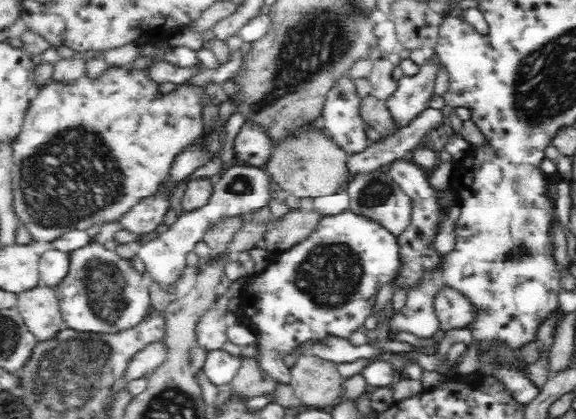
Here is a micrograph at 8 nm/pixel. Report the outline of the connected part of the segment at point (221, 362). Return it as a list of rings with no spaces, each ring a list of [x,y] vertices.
[[[220,349],[207,352],[206,360],[201,370],[208,376],[208,380],[212,384],[216,384],[221,388],[234,378],[238,368],[240,368],[240,356],[230,355]]]

